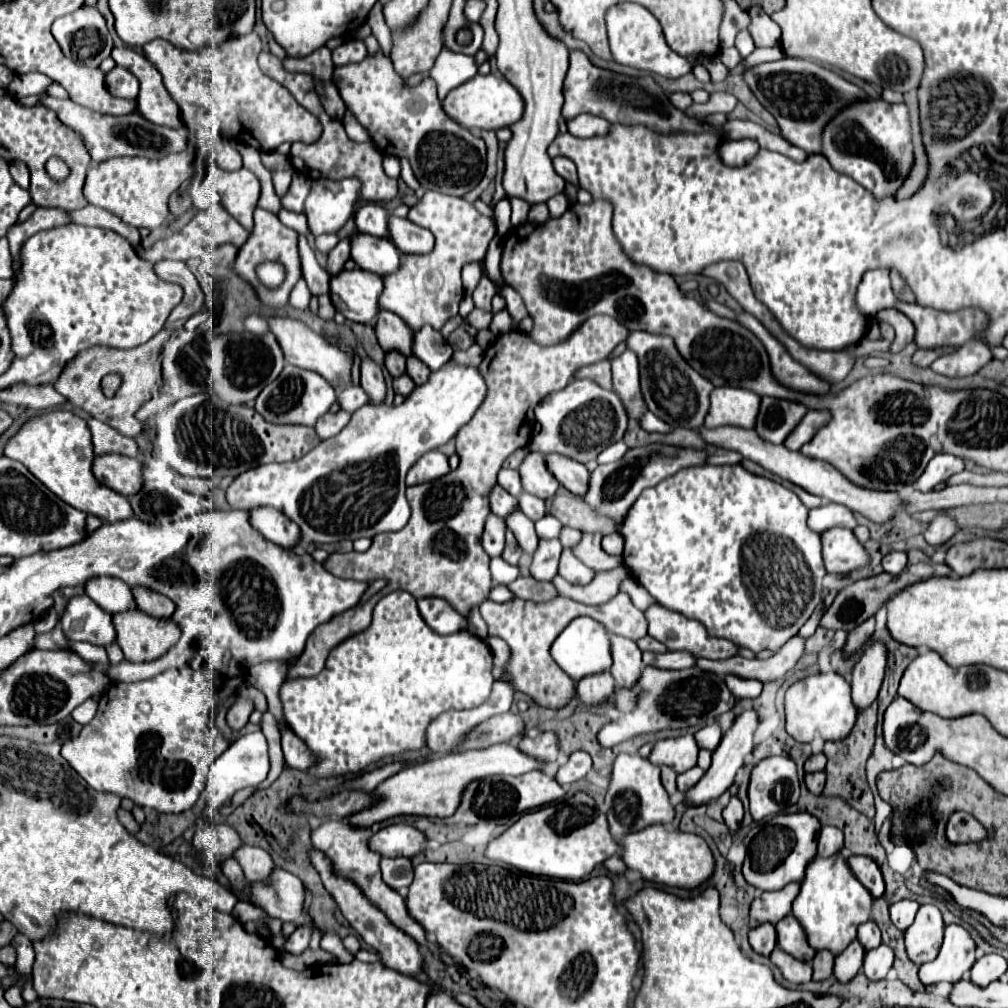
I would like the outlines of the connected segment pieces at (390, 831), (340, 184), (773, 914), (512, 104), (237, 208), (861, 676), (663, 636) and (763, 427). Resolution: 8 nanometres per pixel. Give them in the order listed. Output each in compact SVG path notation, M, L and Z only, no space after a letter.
M389 825L375 833L369 841L369 847L383 857L415 857L423 851L427 837L413 825Z
M317 179L311 183L311 193L305 201L305 215L309 231L317 237L323 233L337 233L353 215L359 199L357 179Z
M791 883L779 891L765 891L751 903L751 927L759 927L763 923L779 923L787 913L791 913L791 903L799 893L799 885Z
M475 75L463 85L449 91L449 95L443 99L443 111L463 125L465 129L487 129L497 131L501 127L509 127L523 115L523 99L517 93L517 89L503 77L495 75Z
M249 169L221 171L217 189L221 205L245 227L253 227L253 211L259 199L259 179Z
M873 643L863 651L859 663L853 669L851 697L855 699L855 709L867 709L877 699L879 687L883 683L883 671L887 661L887 649L883 643Z
M659 603L651 605L647 611L647 621L649 621L649 635L655 637L657 641L665 643L669 651L691 651L697 657L705 657L705 659L729 659L733 655L737 655L737 645L733 645L727 639L719 639L719 637L711 637L707 633L707 629L693 619L687 619L685 615L679 615L677 611L671 611Z
M763 397L755 431L761 439L779 445L795 429L805 413L807 407L803 403L773 403L773 397Z

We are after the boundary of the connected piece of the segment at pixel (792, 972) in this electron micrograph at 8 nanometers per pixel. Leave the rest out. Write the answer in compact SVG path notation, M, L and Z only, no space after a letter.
M775 947L775 951L769 955L771 963L781 971L783 979L787 979L789 983L795 983L795 985L801 985L801 983L807 983L811 981L811 965L809 963L801 963L797 959L793 959L791 955L783 953L781 949Z

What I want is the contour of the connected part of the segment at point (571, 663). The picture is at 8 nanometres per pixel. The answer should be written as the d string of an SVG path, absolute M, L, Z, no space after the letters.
M591 617L573 619L563 629L563 633L555 639L555 643L551 647L551 657L575 681L587 677L591 673L609 671L609 667L611 667L611 641L609 641L609 633L607 633L607 629L601 623L597 623Z

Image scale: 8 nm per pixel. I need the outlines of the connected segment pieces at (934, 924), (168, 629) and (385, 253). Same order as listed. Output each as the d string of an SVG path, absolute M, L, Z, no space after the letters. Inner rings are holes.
M921 905L913 925L905 931L907 957L919 967L933 961L943 941L943 917L935 905Z
M139 609L131 613L115 613L115 641L127 661L153 661L165 655L181 637L181 629L173 619L155 619Z
M359 233L359 237L351 237L351 259L355 261L355 265L363 271L371 271L379 277L385 277L393 271L397 271L399 267L399 251L395 245L391 245L389 239L385 237L371 237L371 235L363 235Z

